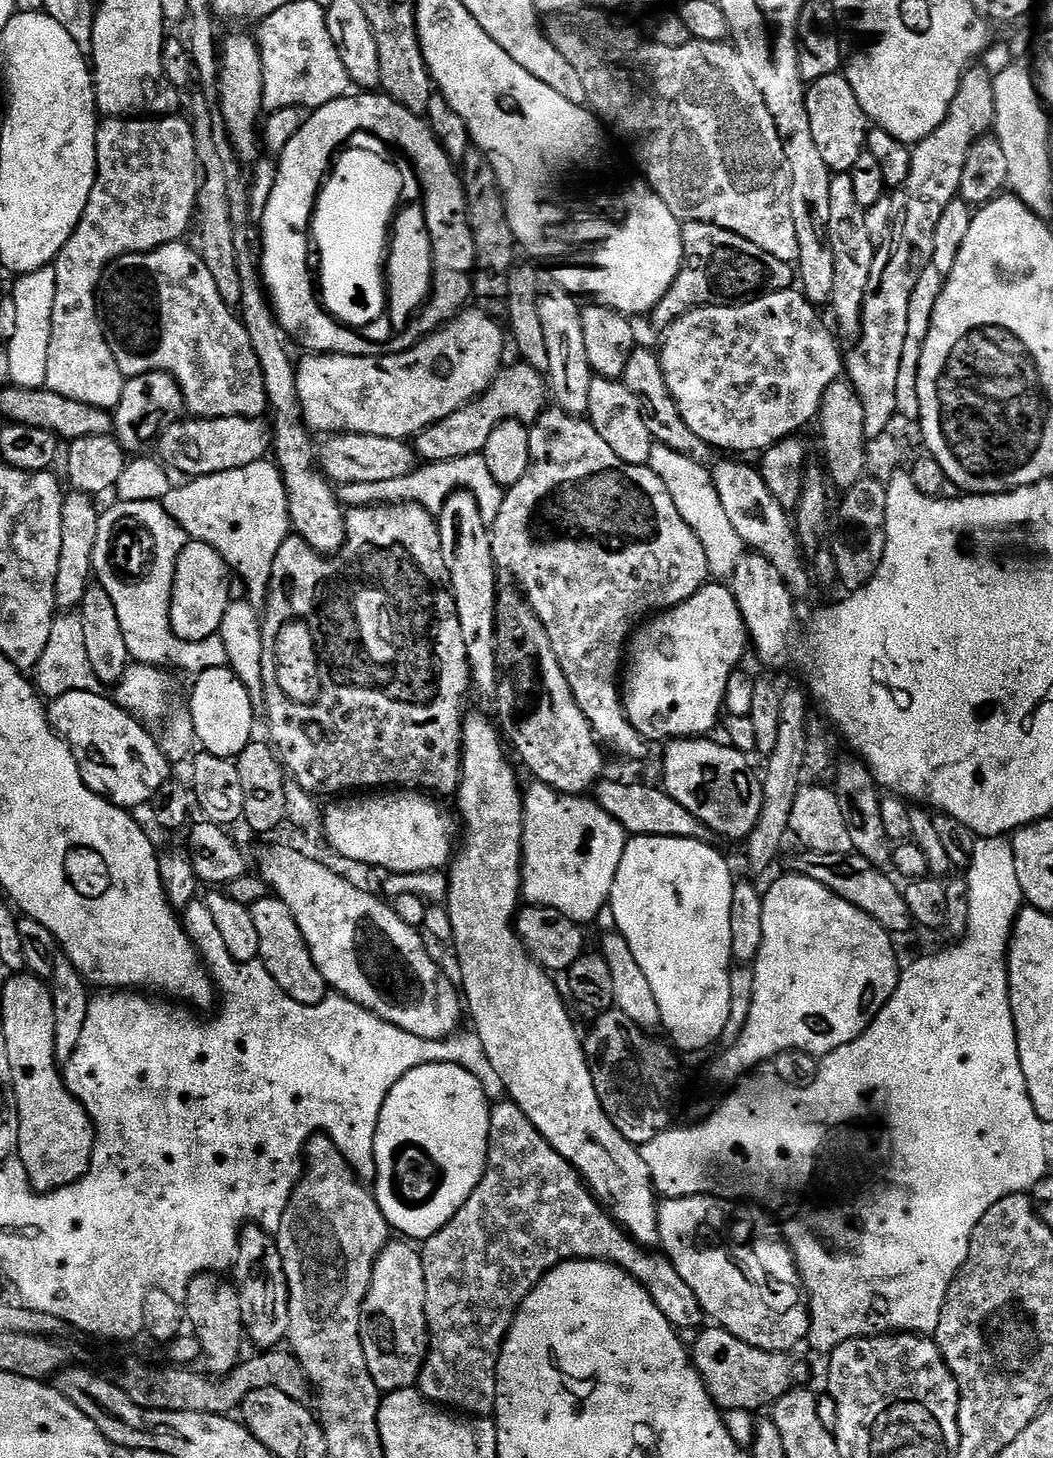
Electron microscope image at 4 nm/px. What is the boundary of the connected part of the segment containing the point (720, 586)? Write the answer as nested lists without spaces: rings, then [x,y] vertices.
[[[709,582],[694,593],[690,598],[686,598],[686,602],[682,602],[678,606],[667,609],[659,614],[653,615],[643,626],[637,627],[634,635],[631,637],[630,643],[626,648],[626,672],[628,676],[622,684],[622,703],[624,711],[628,713],[628,721],[634,726],[634,730],[638,730],[638,734],[642,734],[644,739],[649,742],[655,740],[667,741],[669,738],[704,738],[709,735],[708,732],[721,719],[720,708],[725,707],[724,699],[726,698],[726,690],[730,678],[741,667],[740,664],[744,660],[744,655],[750,652],[750,641],[748,638],[748,628],[744,625],[742,618],[742,610],[738,610],[738,602],[734,598],[731,587],[724,582]]]

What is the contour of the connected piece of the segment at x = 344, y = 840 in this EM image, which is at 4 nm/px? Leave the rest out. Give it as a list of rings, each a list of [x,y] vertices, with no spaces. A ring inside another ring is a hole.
[[[388,790],[383,794],[340,798],[323,809],[322,829],[328,835],[329,846],[356,864],[385,868],[385,873],[401,876],[444,870],[454,856],[452,843],[458,840],[458,824],[454,816],[452,821],[451,814],[435,802],[440,803],[416,790]]]

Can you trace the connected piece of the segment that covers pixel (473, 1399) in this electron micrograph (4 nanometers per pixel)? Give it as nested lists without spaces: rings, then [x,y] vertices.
[[[508,1098],[493,1103],[490,1108],[488,1161],[484,1167],[484,1176],[478,1182],[474,1194],[470,1194],[470,1198],[462,1206],[462,1210],[458,1210],[458,1214],[454,1214],[454,1218],[450,1218],[450,1222],[446,1226],[442,1226],[442,1230],[438,1230],[436,1236],[431,1236],[430,1239],[423,1241],[422,1255],[426,1274],[426,1322],[428,1323],[430,1343],[428,1359],[420,1372],[418,1390],[433,1404],[443,1406],[448,1410],[455,1410],[460,1414],[467,1414],[472,1418],[488,1418],[495,1413],[496,1371],[500,1361],[500,1351],[504,1345],[504,1339],[508,1337],[508,1331],[512,1328],[516,1312],[522,1306],[524,1299],[534,1290],[534,1286],[538,1286],[538,1282],[542,1282],[544,1275],[557,1268],[559,1264],[565,1264],[567,1260],[601,1260],[626,1270],[626,1274],[635,1278],[648,1291],[650,1298],[654,1298],[654,1306],[658,1306],[658,1310],[662,1310],[662,1314],[666,1314],[672,1327],[677,1330],[696,1327],[699,1329],[706,1320],[698,1298],[694,1298],[694,1290],[690,1290],[690,1286],[686,1286],[686,1282],[682,1282],[682,1274],[678,1274],[678,1270],[674,1270],[674,1266],[668,1261],[667,1256],[659,1251],[642,1247],[639,1240],[635,1240],[631,1234],[625,1232],[623,1227],[617,1224],[614,1217],[609,1214],[607,1207],[597,1199],[591,1187],[584,1183],[584,1177],[578,1169],[570,1166],[570,1162],[566,1158],[562,1158],[562,1154],[558,1150],[554,1150],[554,1146],[550,1142],[546,1142],[546,1138],[542,1134],[538,1134],[536,1121],[530,1119],[528,1113],[520,1109],[520,1105],[513,1104]]]

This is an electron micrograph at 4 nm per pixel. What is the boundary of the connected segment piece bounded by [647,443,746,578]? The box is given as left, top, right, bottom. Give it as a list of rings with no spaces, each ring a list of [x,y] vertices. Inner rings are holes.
[[[653,443],[647,467],[652,468],[662,482],[666,482],[666,490],[670,490],[670,498],[674,498],[678,514],[682,514],[686,526],[698,534],[698,542],[702,542],[702,550],[706,550],[709,577],[730,578],[736,573],[740,559],[746,555],[746,545],[742,538],[738,538],[734,525],[722,510],[711,471],[705,465],[694,462],[694,458],[686,458],[686,454],[678,454],[678,450],[670,450],[670,446],[657,443]]]

